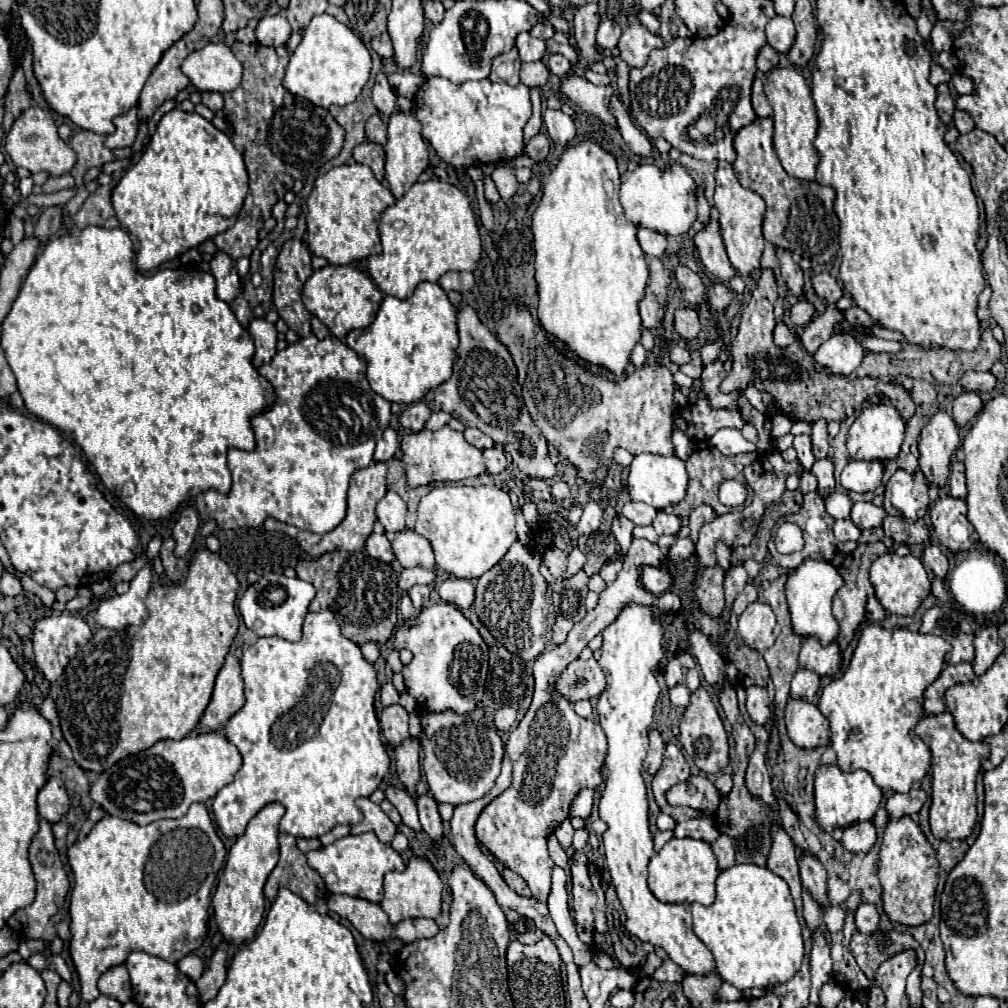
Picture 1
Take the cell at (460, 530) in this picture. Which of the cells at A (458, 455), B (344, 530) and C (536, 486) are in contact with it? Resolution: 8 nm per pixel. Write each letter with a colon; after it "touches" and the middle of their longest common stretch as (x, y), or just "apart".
A: touches (449, 482)
B: apart
C: apart

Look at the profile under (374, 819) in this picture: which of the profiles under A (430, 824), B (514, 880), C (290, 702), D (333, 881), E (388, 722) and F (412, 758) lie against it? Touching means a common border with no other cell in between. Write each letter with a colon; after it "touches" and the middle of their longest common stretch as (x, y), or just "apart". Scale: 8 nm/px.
A: apart
B: apart
C: touches (359, 809)
D: touches (374, 834)
E: apart
F: apart

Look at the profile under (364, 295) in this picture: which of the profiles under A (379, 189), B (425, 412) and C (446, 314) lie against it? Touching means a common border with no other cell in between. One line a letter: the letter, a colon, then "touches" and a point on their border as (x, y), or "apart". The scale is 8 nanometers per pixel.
A: touches (339, 264)
B: apart
C: touches (370, 323)

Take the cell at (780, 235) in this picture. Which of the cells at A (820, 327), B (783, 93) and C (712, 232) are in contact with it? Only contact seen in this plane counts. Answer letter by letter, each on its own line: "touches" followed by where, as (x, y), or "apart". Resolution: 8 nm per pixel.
A: apart
B: touches (780, 160)
C: apart

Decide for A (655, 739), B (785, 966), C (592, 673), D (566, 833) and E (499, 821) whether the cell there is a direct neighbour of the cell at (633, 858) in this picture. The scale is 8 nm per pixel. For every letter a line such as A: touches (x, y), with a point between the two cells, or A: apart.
A: touches (647, 749)
B: touches (702, 940)
C: touches (605, 677)
D: apart
E: touches (622, 608)

